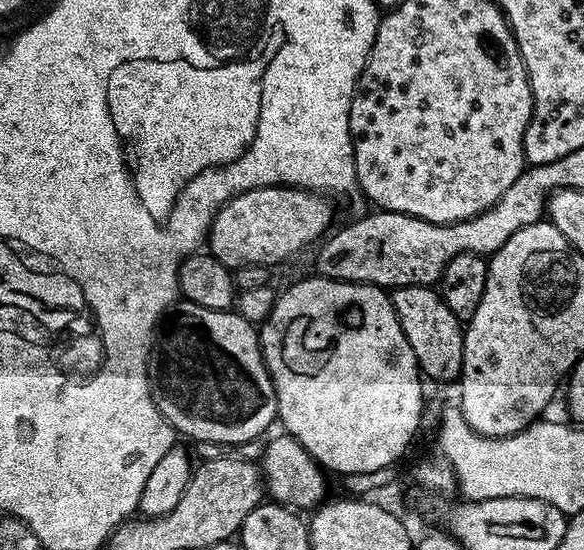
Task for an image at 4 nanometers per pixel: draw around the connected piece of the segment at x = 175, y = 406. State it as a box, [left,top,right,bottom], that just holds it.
[149,300,278,446]

